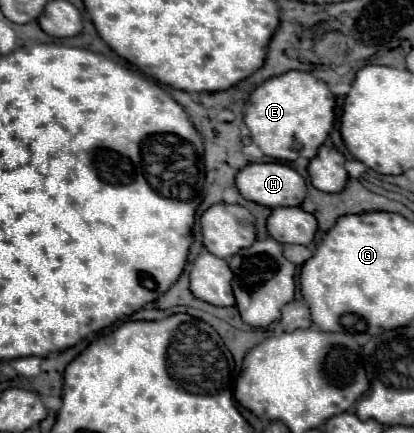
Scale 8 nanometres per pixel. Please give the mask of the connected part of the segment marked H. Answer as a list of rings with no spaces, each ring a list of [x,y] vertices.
[[[282,162],[244,166],[236,174],[236,186],[246,200],[268,208],[300,206],[306,198],[304,178]]]

